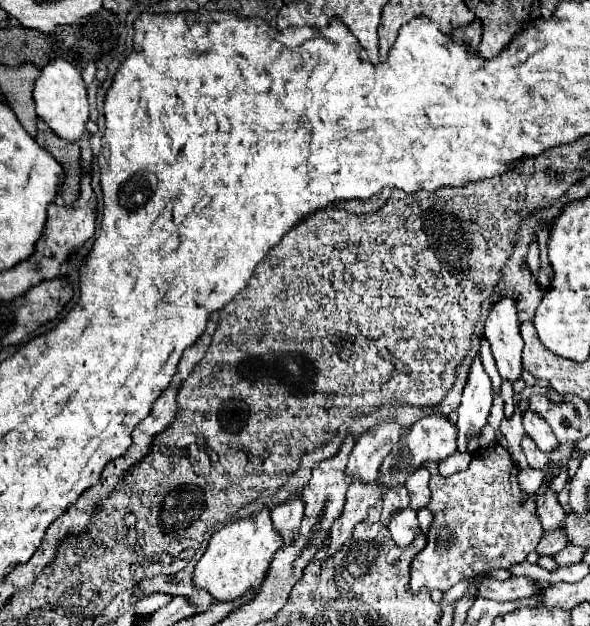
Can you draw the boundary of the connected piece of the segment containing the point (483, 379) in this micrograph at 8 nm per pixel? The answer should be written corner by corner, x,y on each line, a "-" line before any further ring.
473,359
469,381
463,391
461,407
457,409
457,451
467,451
467,443
481,433
487,423
489,409
493,403
491,381
481,365
481,359

